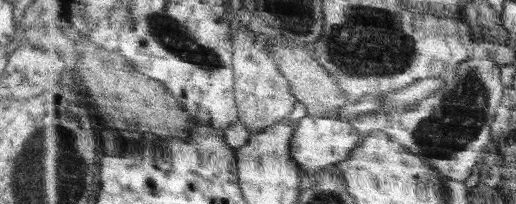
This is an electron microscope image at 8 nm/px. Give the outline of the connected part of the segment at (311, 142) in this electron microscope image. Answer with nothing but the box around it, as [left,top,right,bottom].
[291,115,363,186]

